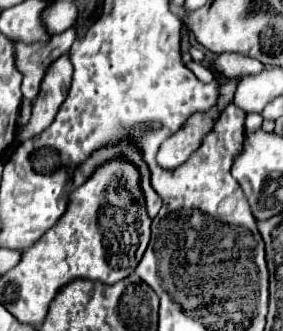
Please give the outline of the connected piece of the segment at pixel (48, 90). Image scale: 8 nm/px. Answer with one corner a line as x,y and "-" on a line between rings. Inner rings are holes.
67,55
59,57
47,69
47,73
43,77
43,83
41,83
39,97
33,101
31,119
21,131
21,141
37,137
39,133
43,133
43,129
47,129
51,125
51,121
55,119
61,103
67,97
69,83
71,83
71,73
73,73
73,67
71,67

